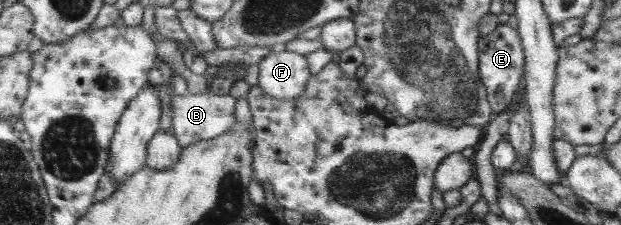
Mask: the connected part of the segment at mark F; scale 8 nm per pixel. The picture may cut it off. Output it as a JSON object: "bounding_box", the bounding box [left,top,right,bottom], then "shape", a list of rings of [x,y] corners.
{"bounding_box":[259,49,313,100],"shape":[[[275,49],[259,64],[259,84],[280,100],[301,99],[313,79],[307,55]]]}

